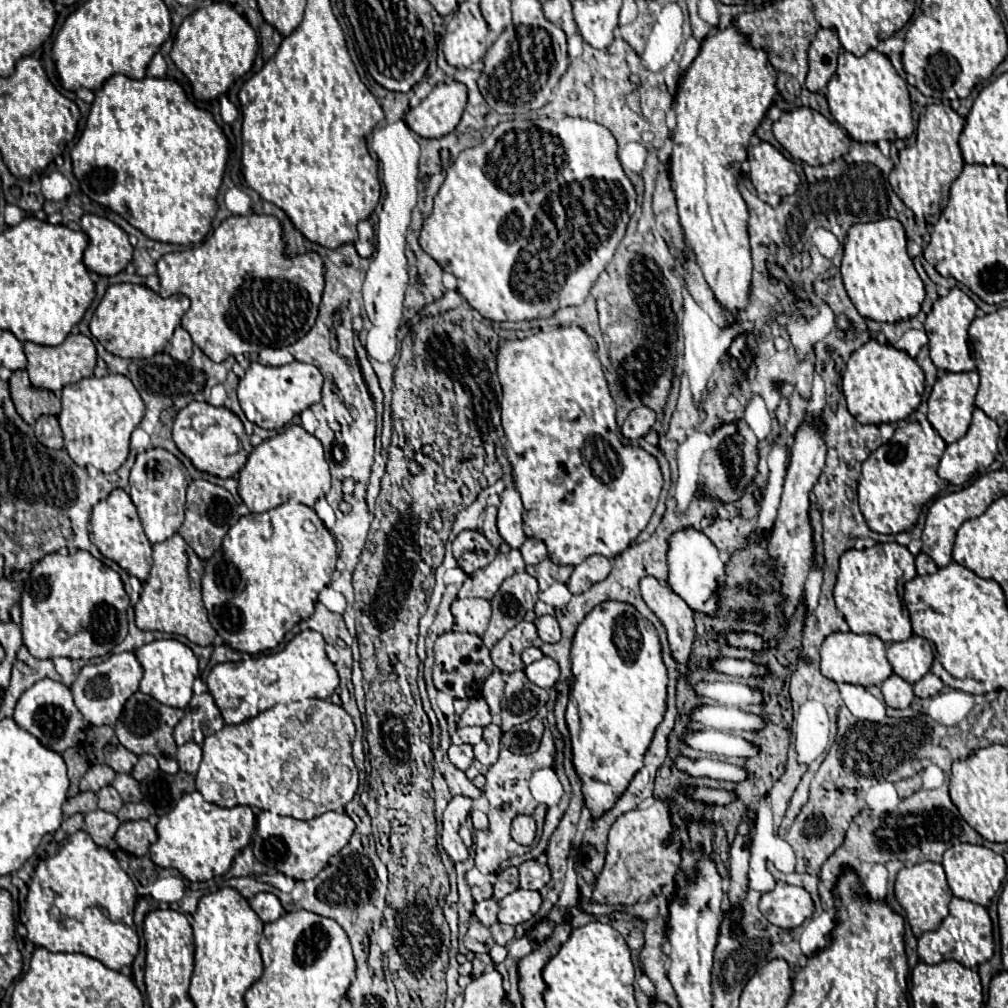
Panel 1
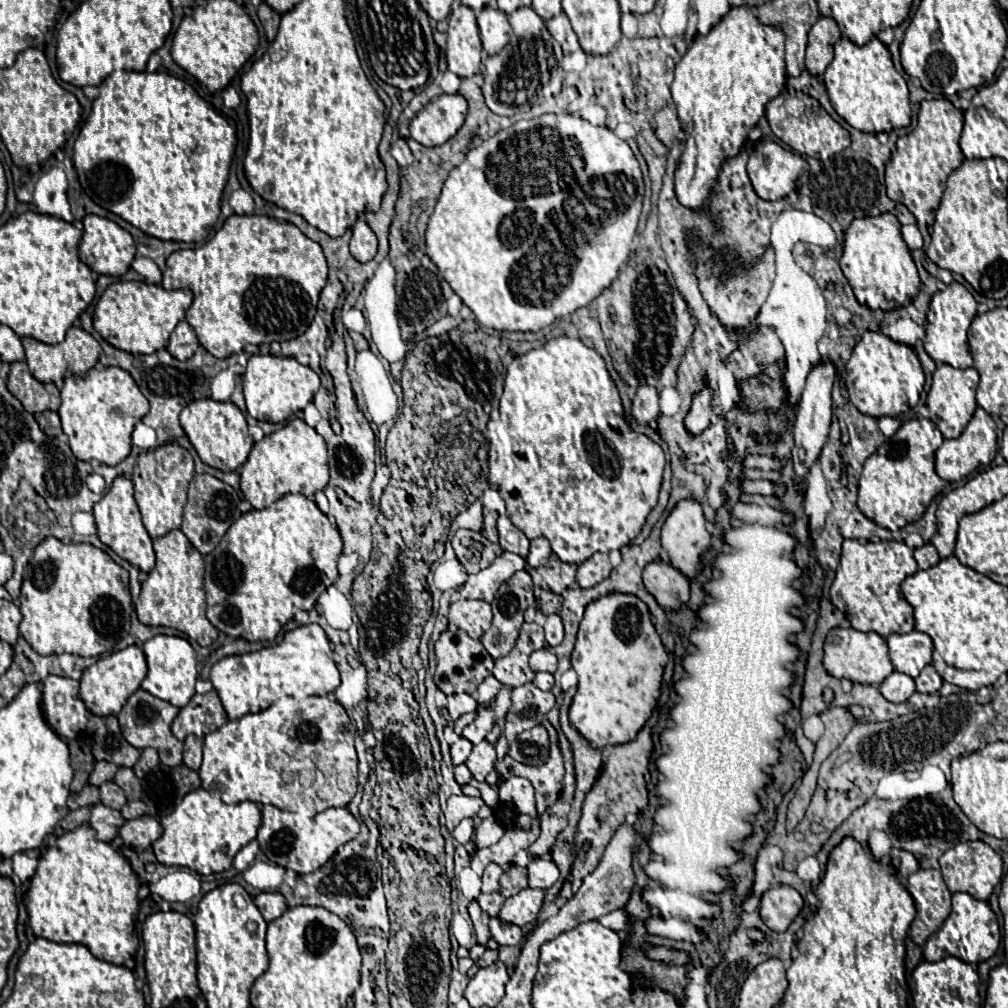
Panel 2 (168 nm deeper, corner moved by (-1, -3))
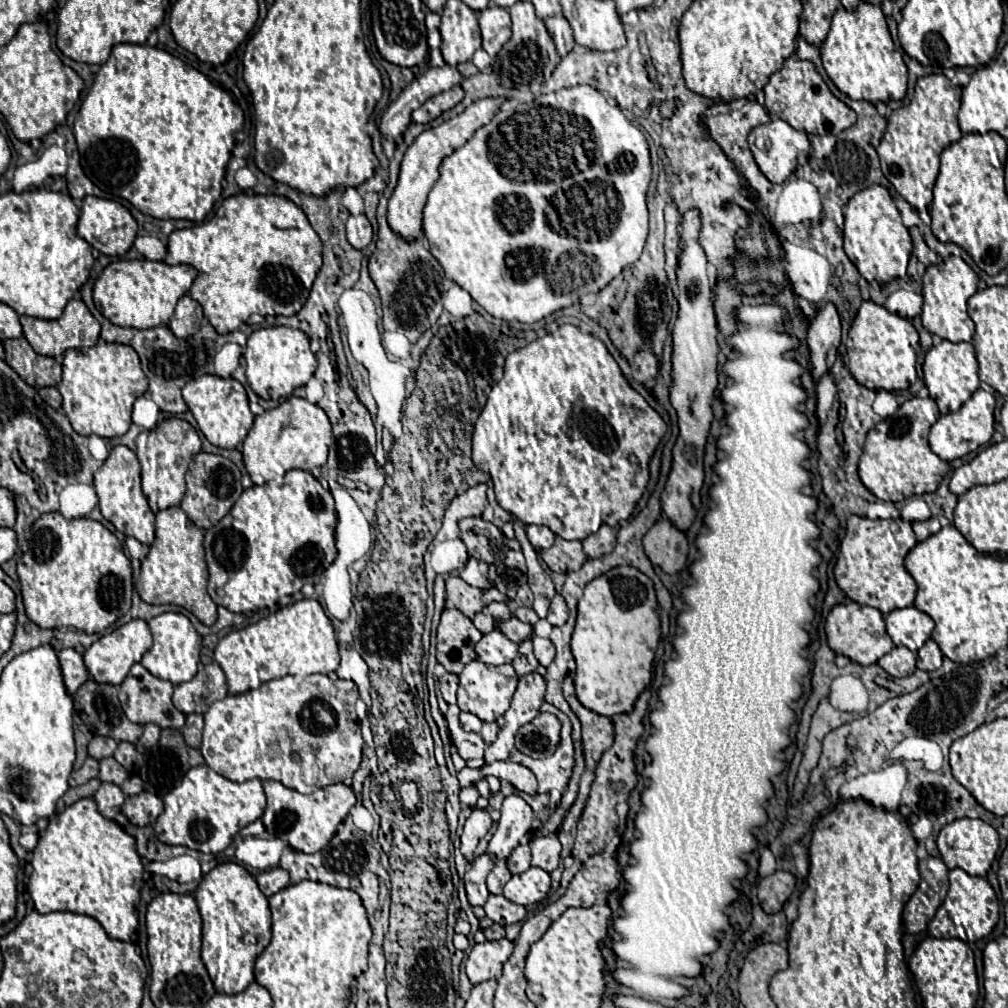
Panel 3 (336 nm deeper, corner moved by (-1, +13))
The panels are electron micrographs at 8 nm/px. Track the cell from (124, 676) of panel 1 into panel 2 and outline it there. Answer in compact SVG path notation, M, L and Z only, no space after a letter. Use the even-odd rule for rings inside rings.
M129 646L125 650L103 656L95 664L83 670L81 692L79 692L81 700L87 706L87 710L95 716L115 716L123 708L127 698L141 686L145 674L147 674L145 654L137 646Z

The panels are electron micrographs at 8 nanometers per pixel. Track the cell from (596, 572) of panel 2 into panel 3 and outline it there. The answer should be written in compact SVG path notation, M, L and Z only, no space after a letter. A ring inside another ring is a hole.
M607 524L599 528L597 534L591 534L583 540L583 550L589 558L599 558L603 554L609 554L615 548L617 531Z

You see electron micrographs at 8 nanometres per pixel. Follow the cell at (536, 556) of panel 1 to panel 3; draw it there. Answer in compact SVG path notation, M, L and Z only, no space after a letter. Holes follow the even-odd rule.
M527 526L527 536L535 550L545 550L553 546L555 534L547 526Z

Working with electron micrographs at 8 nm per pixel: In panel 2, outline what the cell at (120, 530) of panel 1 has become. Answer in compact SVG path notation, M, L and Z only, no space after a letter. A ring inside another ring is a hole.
M123 476L115 478L109 492L95 504L93 516L95 516L99 540L105 546L109 546L119 558L127 560L131 566L139 568L141 572L151 572L151 568L155 568L155 552L151 546L151 538L141 522L141 514L133 498L133 484L129 478Z

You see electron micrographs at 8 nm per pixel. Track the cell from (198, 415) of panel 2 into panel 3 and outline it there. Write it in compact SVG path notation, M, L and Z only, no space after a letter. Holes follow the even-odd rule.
M213 374L195 378L191 382L187 382L183 386L183 398L189 406L189 410L193 412L199 430L205 434L205 438L221 448L237 448L247 432L253 426L253 412L249 410L249 400L247 400L247 392L245 388L235 380L235 378L219 378Z

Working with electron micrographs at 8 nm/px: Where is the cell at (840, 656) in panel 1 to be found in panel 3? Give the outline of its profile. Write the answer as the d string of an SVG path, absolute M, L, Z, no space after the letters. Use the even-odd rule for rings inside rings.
M843 602L831 608L827 622L825 622L825 634L827 634L827 642L829 648L835 654L843 654L849 656L853 662L867 666L867 664L875 664L881 656L885 656L887 652L891 652L891 648L895 646L891 642L891 638L885 632L885 618L877 608L871 606L861 606L857 602Z

